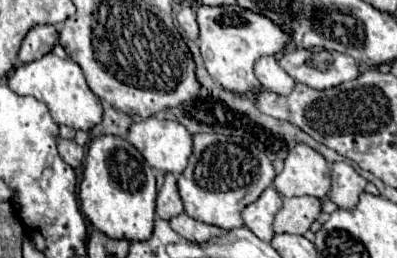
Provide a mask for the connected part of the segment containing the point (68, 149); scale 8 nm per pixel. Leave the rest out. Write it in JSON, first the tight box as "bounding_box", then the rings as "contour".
{"bounding_box":[58,139,84,167],"contour":[[[58,139],[58,153],[70,167],[80,167],[84,159],[84,147],[80,147],[74,139]]]}

